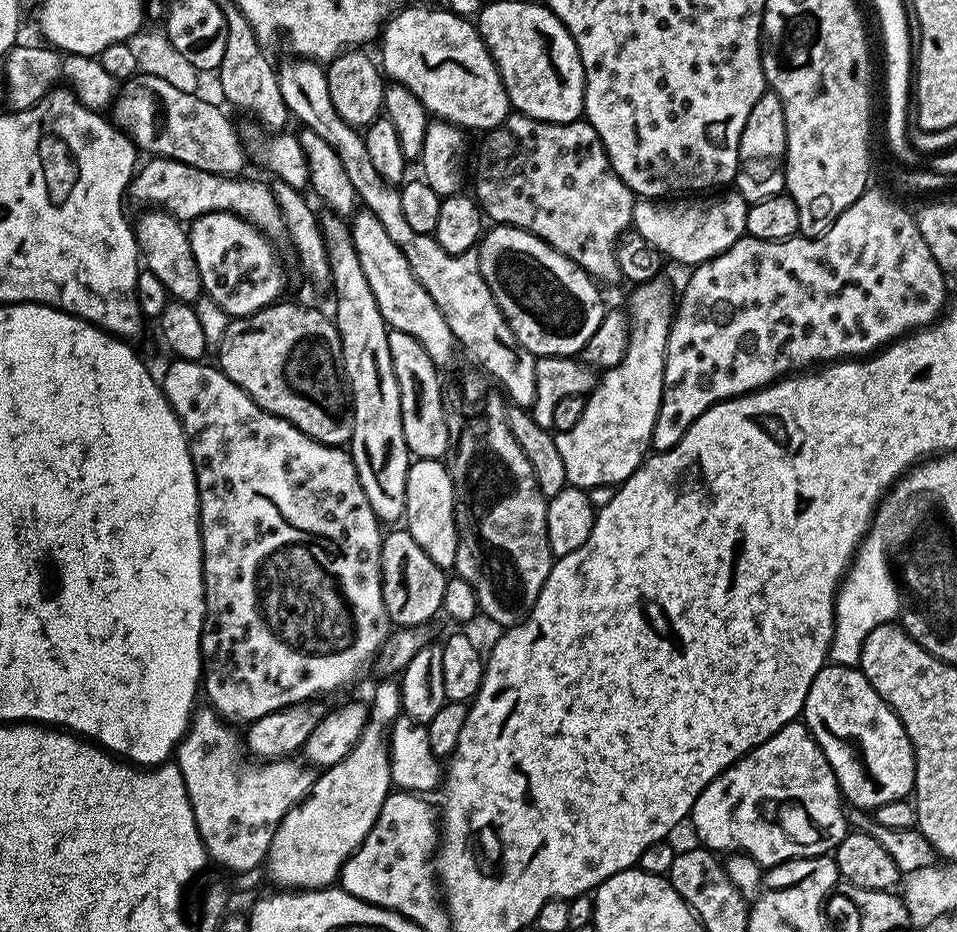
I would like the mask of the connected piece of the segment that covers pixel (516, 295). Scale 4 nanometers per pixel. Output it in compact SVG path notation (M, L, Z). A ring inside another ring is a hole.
M498 224L488 229L478 241L480 269L486 286L496 299L500 312L508 319L509 333L533 356L570 356L583 353L590 334L598 330L606 305L600 301L597 281L593 280L583 268L578 267L568 256L554 250L542 238L521 228L511 228L509 224Z

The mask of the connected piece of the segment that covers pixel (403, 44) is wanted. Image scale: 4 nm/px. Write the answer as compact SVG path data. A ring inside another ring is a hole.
M416 4L413 8L405 6L388 17L379 41L381 44L378 60L382 71L389 81L408 87L435 119L446 120L465 130L496 128L510 114L508 95L496 63L492 61L492 56L480 37L479 27L471 19L441 8L423 8Z

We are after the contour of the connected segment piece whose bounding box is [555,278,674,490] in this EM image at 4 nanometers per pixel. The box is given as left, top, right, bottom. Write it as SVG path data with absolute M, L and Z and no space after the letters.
M664 278L637 284L631 291L632 301L629 302L628 308L626 307L627 315L630 317L630 331L622 362L618 362L618 366L607 369L601 375L604 377L601 380L599 377L595 381L592 391L587 393L583 401L584 409L581 410L580 417L573 422L572 428L555 433L558 454L562 454L562 462L566 465L566 478L573 488L587 490L603 484L619 486L636 473L637 468L644 463L650 452L654 422L658 418L664 393L664 359L670 317L674 312L674 292L672 296L672 288Z

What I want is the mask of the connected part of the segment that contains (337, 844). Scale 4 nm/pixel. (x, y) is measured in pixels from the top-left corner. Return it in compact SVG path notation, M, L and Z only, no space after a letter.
M384 678L372 692L368 709L368 724L362 730L362 738L333 768L325 768L312 781L312 790L300 803L276 825L276 833L270 842L266 869L273 885L284 890L307 890L310 888L331 888L339 881L340 872L353 854L362 846L366 834L378 822L378 814L386 802L392 783L392 757L388 755L388 733L396 719L401 716L400 685L395 679Z

